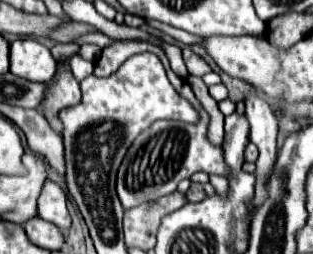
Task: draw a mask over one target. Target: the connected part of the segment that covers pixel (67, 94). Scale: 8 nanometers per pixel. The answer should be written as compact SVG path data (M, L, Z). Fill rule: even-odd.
M59 65L59 71L61 71L61 77L53 83L51 93L47 89L47 95L45 95L45 117L49 119L49 125L61 133L61 121L57 113L69 105L77 105L81 101L81 91L79 91L79 83L75 81L69 69L61 69Z

